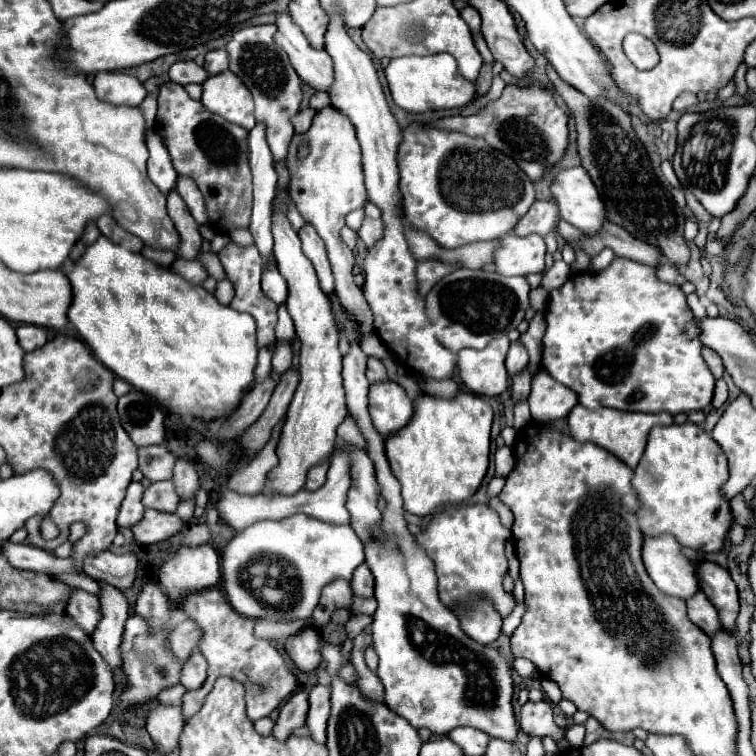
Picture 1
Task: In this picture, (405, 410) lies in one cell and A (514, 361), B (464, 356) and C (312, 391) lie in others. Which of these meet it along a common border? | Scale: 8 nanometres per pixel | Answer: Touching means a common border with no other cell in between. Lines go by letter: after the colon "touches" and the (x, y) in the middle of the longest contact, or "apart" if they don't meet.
A: apart
B: apart
C: apart

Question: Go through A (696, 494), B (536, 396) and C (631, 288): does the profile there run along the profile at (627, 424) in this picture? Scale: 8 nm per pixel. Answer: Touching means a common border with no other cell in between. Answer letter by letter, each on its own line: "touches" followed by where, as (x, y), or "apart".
A: touches (647, 440)
B: touches (570, 409)
C: touches (624, 410)

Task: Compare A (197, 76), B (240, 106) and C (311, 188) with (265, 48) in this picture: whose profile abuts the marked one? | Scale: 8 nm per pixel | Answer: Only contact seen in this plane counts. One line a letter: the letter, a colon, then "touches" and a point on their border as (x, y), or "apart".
A: apart
B: touches (248, 90)
C: touches (288, 145)

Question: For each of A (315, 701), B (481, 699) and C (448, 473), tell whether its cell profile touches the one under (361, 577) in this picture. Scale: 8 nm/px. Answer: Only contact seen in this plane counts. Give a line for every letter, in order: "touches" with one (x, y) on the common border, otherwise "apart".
A: apart
B: touches (372, 576)
C: apart

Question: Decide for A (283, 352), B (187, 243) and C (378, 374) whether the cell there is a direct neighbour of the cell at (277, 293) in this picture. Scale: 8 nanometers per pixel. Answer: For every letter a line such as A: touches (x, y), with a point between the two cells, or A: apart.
A: apart
B: apart
C: apart

